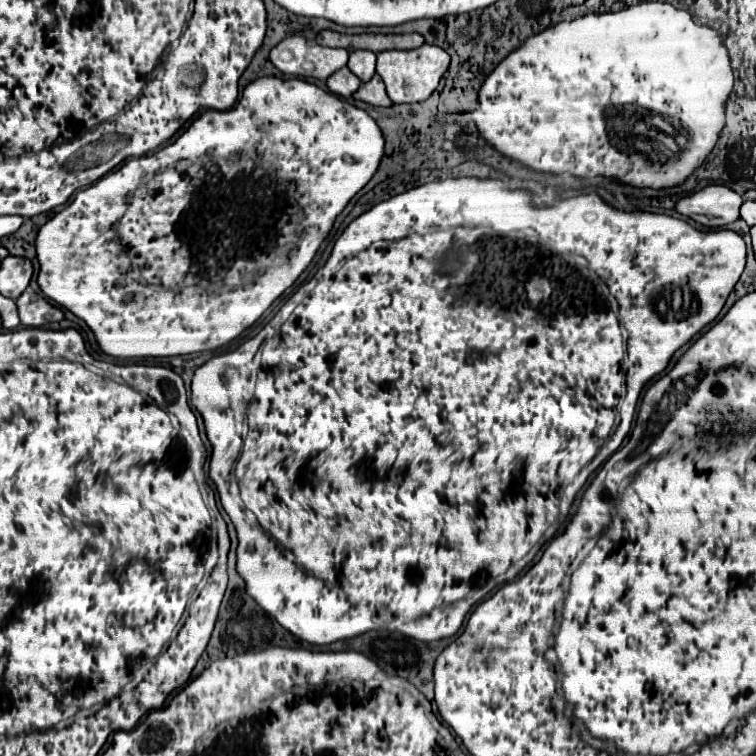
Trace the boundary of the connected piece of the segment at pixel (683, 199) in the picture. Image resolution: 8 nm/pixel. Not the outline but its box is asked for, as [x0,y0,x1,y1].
[675,185,743,227]

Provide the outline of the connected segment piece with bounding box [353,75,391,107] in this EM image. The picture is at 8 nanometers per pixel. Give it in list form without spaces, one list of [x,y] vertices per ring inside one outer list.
[[[375,75],[371,81],[363,83],[363,85],[359,87],[359,91],[355,91],[353,97],[359,99],[359,101],[377,105],[377,107],[389,107],[389,105],[391,105],[391,99],[389,99],[387,93],[385,93],[385,83],[381,81],[379,75]]]

